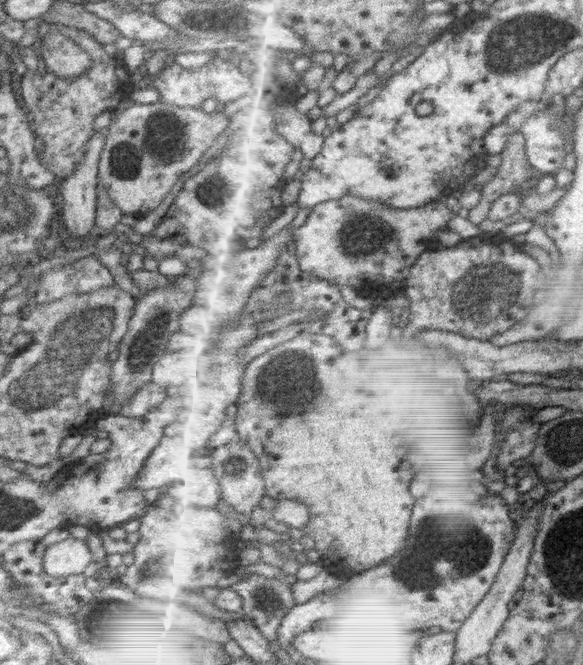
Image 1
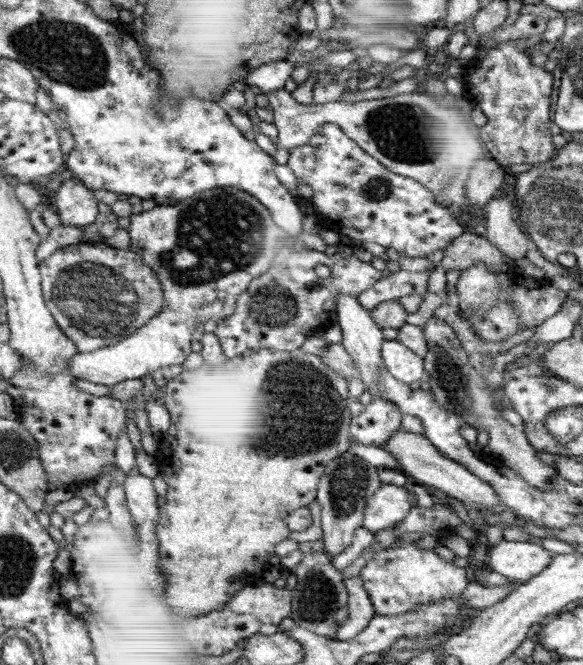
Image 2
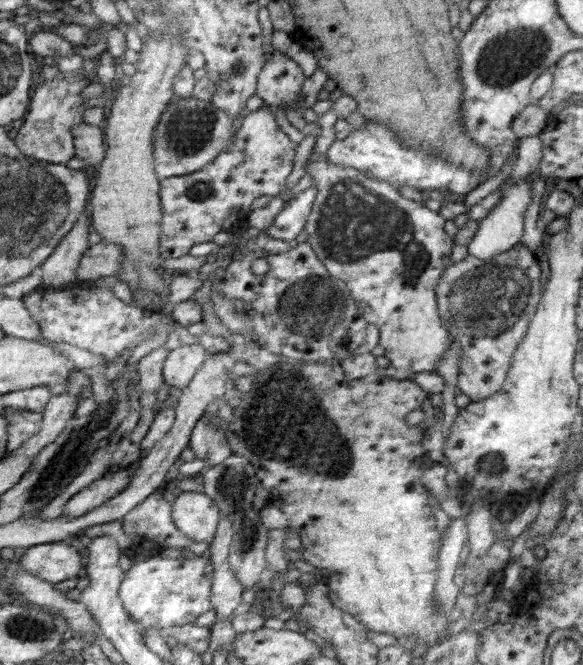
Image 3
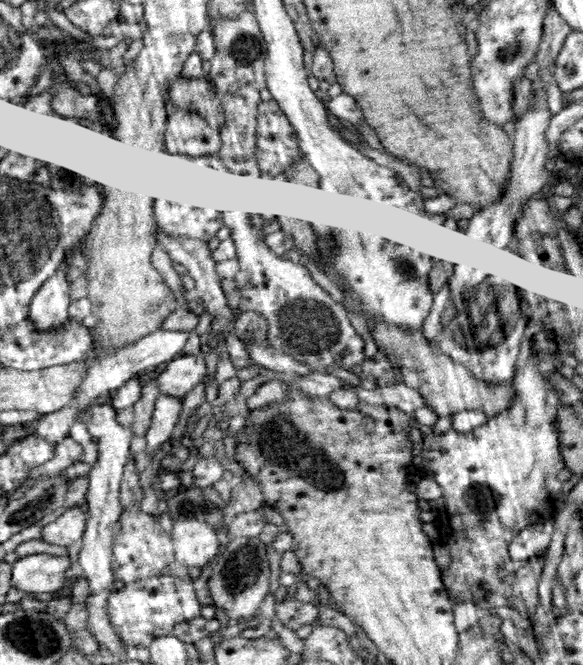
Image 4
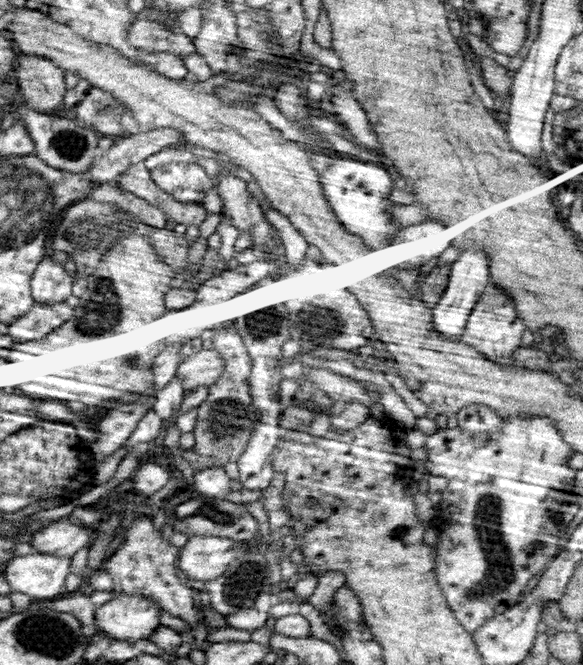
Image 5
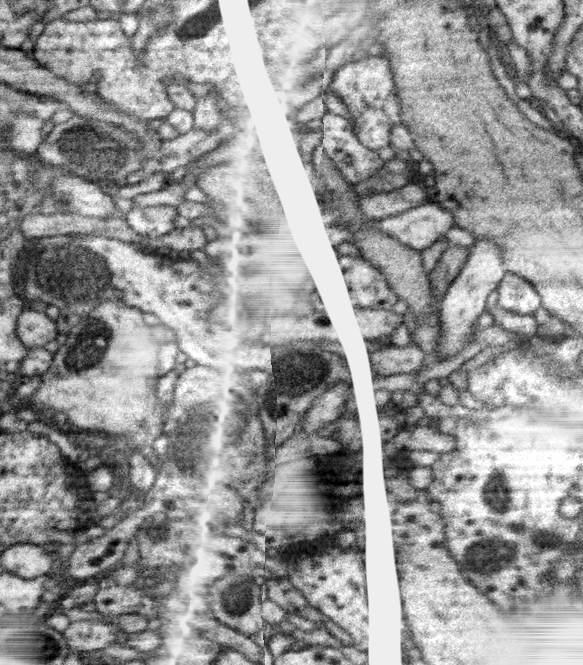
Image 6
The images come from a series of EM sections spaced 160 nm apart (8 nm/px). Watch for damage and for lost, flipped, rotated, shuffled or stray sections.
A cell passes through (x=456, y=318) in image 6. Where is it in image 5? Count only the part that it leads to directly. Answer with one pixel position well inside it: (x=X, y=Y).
(x=470, y=275)

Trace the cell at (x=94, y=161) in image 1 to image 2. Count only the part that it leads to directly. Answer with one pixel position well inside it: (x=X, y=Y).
(x=501, y=229)

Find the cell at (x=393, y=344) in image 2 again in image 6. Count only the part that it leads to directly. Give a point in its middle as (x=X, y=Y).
(x=199, y=384)

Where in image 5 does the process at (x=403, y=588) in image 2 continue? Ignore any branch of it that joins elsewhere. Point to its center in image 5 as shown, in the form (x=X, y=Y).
(x=128, y=617)

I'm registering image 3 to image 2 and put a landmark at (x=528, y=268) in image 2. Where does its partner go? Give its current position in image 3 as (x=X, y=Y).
(x=54, y=268)

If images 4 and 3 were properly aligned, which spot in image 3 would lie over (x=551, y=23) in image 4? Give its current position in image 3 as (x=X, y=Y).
(x=547, y=33)

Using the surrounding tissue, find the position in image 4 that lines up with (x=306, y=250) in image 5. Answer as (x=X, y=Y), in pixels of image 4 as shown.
(x=303, y=276)

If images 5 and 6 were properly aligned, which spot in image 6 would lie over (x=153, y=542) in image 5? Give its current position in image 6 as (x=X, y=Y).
(x=137, y=556)

